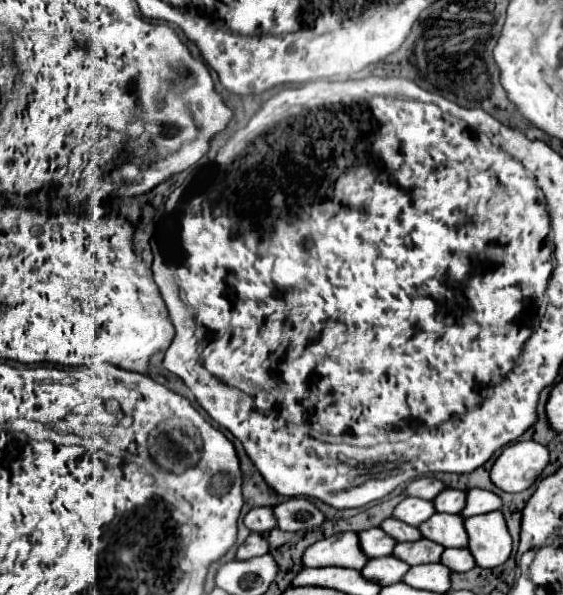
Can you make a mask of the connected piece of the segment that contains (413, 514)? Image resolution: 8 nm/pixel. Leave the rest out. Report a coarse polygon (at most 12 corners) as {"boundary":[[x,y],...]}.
{"boundary":[[405,499],[393,519],[417,527],[435,513],[433,501]]}

